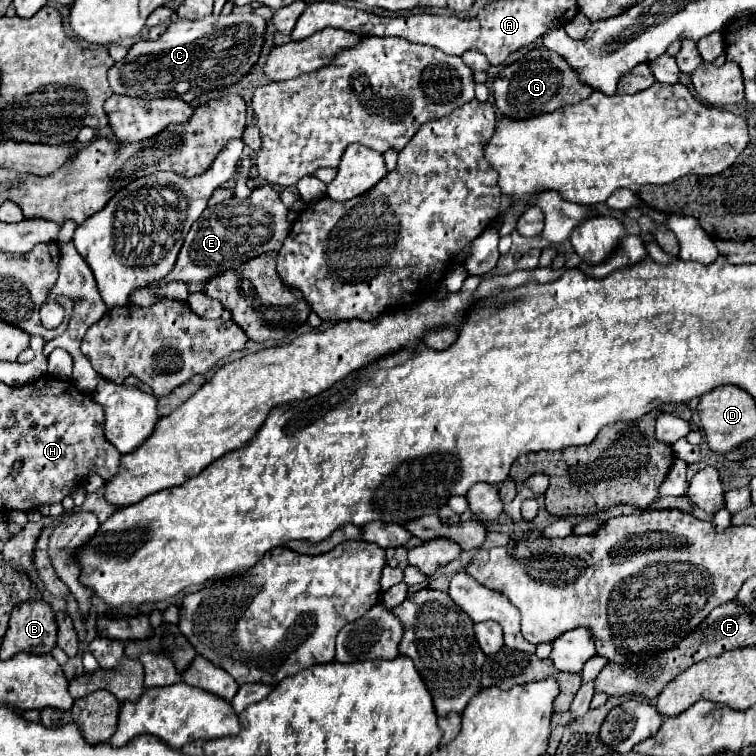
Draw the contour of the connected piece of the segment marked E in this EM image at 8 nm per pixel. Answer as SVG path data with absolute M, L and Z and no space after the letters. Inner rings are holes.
M271 186L255 188L245 200L233 196L213 208L207 208L201 214L201 220L197 220L197 224L193 224L193 228L189 230L189 236L185 236L185 244L181 246L175 268L171 268L165 280L149 288L159 288L173 280L205 284L213 276L239 268L259 254L279 250L285 236L289 234L289 228L291 224L287 222L287 206L281 204L279 194Z

